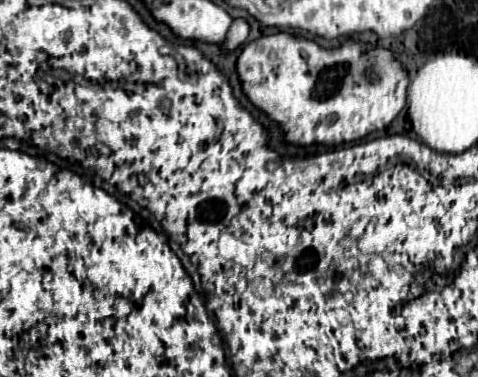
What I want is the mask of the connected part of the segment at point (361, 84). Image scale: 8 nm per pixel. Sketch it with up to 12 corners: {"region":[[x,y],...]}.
{"region":[[247,43],[245,97],[285,143],[385,129],[407,73],[389,49]]}

